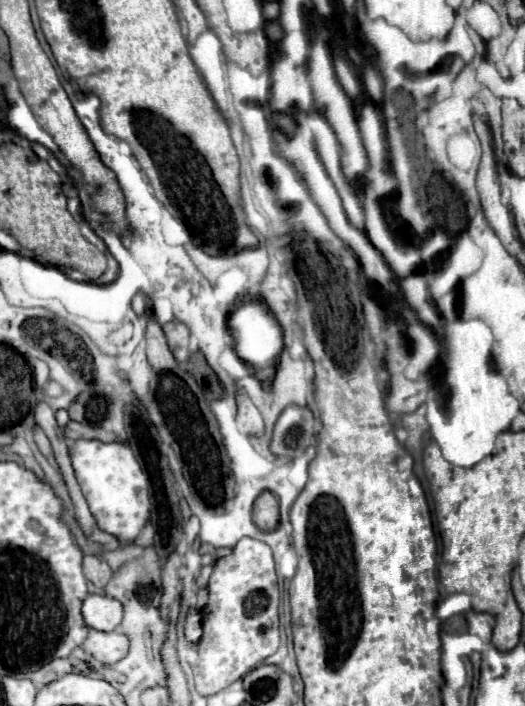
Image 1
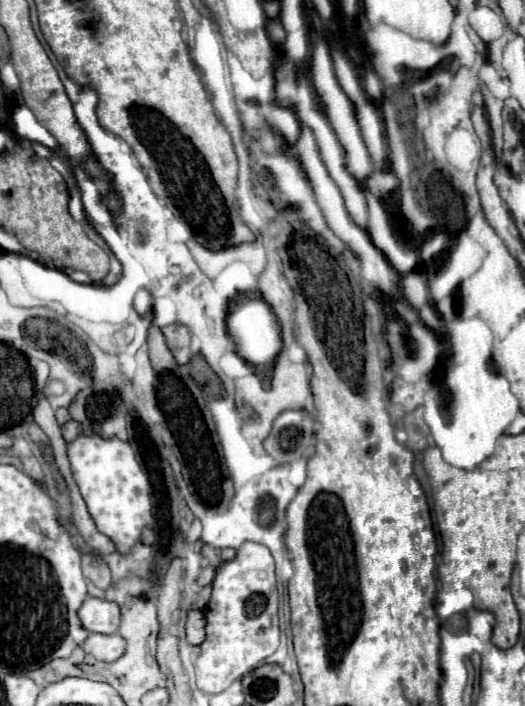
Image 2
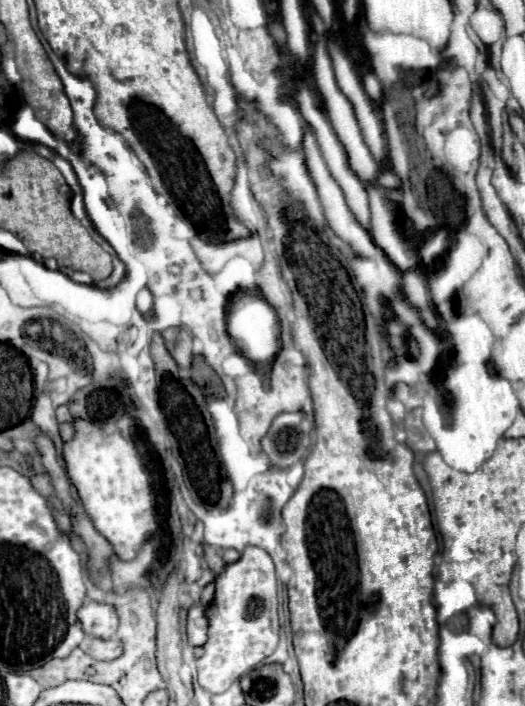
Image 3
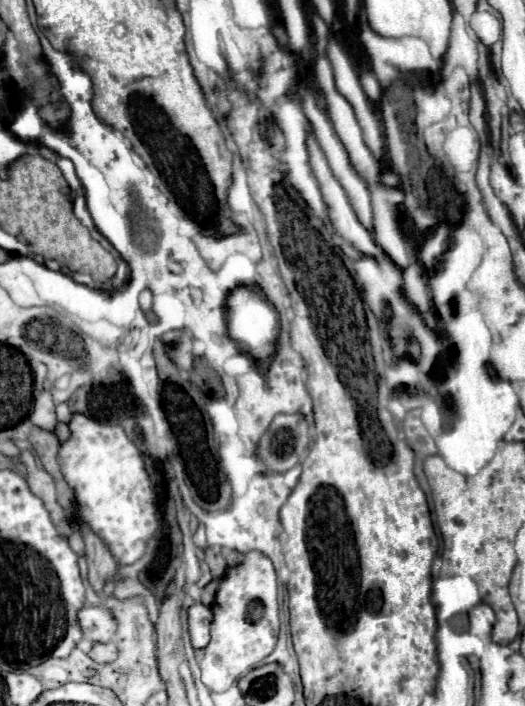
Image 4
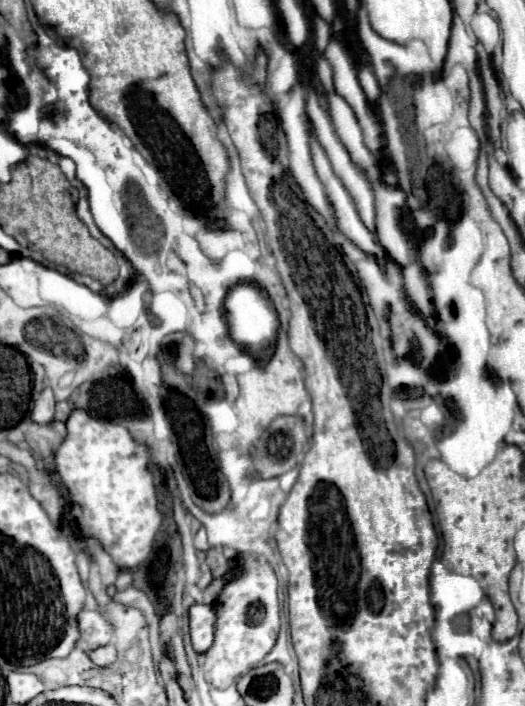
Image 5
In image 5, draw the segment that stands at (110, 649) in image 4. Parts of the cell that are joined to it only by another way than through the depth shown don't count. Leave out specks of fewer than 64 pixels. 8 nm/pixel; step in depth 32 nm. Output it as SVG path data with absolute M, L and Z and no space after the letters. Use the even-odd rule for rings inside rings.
M110 644L104 648L98 648L96 652L90 654L90 660L98 666L110 666L112 662L116 662L116 648Z

